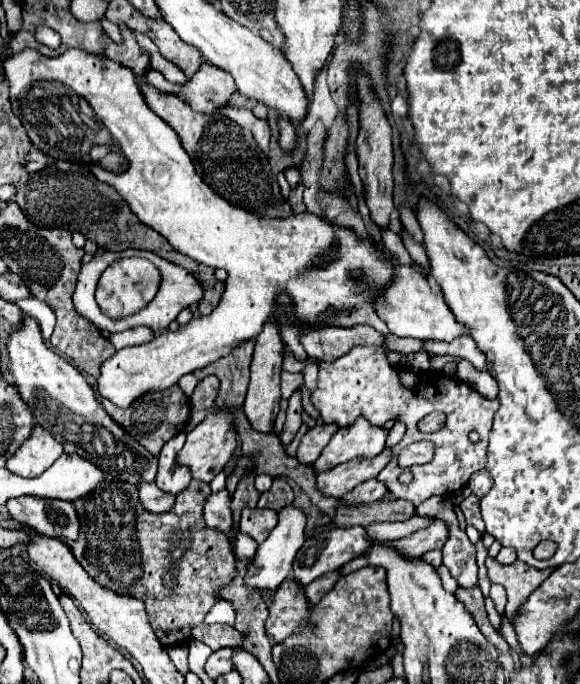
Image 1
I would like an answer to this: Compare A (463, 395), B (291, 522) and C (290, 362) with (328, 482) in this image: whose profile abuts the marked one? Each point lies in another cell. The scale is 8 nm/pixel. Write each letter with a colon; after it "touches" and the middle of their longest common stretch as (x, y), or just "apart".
A: touches (387, 462)
B: apart
C: apart

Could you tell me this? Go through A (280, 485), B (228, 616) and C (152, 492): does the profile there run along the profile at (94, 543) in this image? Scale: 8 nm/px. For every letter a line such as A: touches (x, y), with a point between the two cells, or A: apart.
A: apart
B: touches (209, 611)
C: touches (152, 511)

